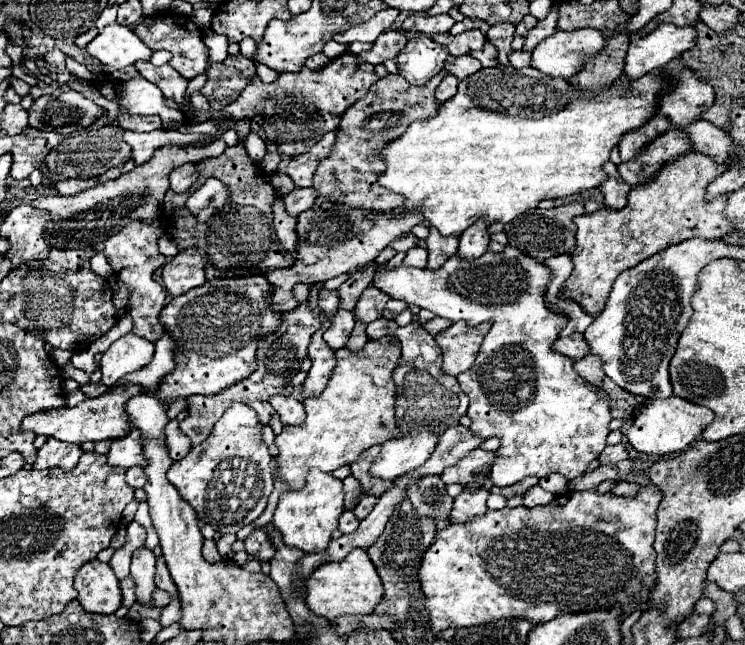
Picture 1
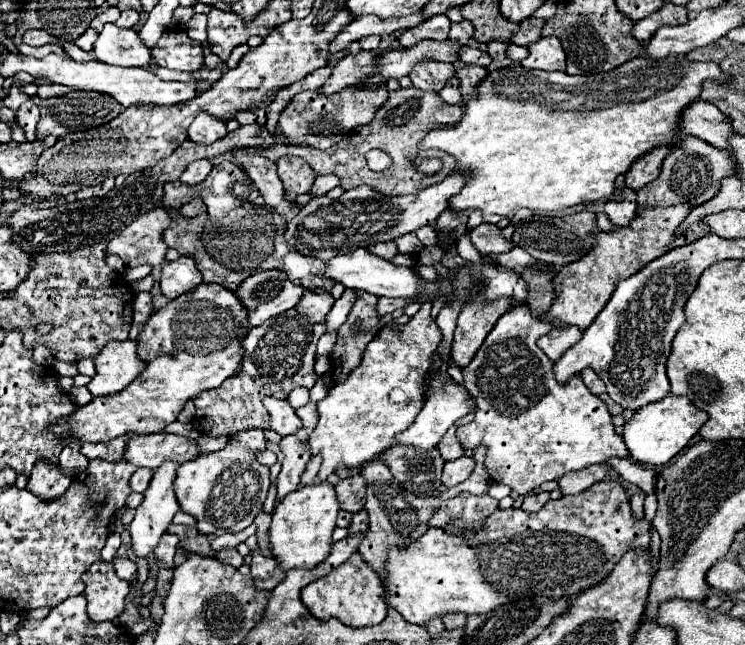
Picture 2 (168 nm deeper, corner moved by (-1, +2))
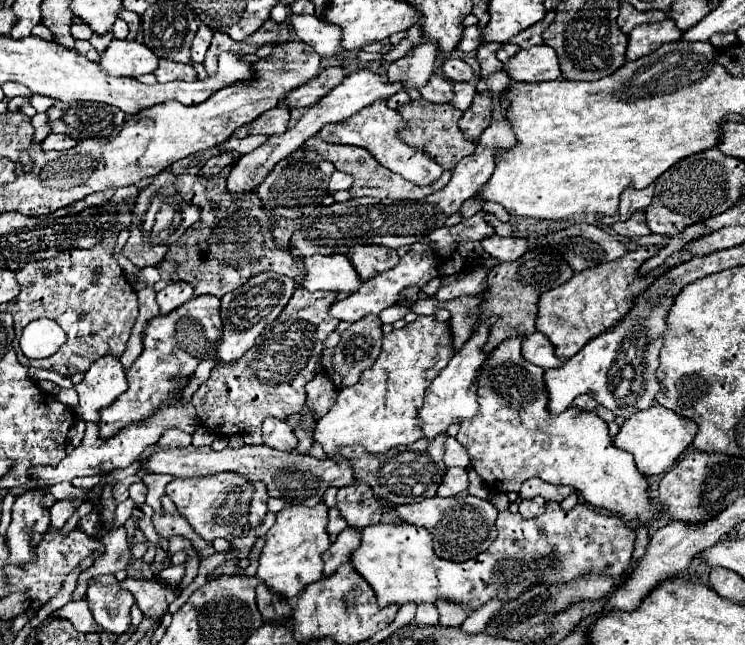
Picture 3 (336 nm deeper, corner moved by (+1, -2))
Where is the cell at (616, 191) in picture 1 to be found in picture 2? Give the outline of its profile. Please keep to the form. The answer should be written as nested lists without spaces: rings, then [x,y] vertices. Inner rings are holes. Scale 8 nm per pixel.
[[[629,186],[621,188],[621,200],[609,198],[605,202],[605,214],[615,226],[627,226],[633,220],[635,210],[637,210],[637,200],[635,200],[635,192],[629,190]]]

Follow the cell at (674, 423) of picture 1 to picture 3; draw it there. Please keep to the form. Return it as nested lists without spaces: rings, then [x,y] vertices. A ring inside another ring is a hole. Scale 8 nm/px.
[[[655,404],[647,410],[631,414],[621,426],[619,434],[613,438],[613,446],[631,452],[635,456],[635,464],[641,470],[641,474],[651,476],[651,474],[667,472],[683,454],[683,450],[693,442],[695,434],[697,434],[697,426],[693,420],[681,418],[675,412]]]

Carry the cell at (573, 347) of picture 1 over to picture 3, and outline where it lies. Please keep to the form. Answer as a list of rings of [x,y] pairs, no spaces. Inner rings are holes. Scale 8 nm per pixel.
[[[533,332],[523,338],[521,354],[523,358],[527,358],[527,362],[533,362],[535,366],[541,366],[545,370],[557,368],[561,364],[561,360],[555,356],[553,344],[541,332]]]

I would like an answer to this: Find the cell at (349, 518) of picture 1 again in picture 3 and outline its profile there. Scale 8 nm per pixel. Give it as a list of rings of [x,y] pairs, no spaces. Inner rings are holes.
[[[329,508],[329,522],[327,522],[327,532],[329,534],[341,534],[347,528],[345,518],[339,514],[337,508]]]

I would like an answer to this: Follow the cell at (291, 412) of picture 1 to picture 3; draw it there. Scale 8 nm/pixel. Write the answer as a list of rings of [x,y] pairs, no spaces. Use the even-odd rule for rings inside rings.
[[[267,418],[261,428],[263,428],[263,440],[267,446],[275,450],[283,450],[283,452],[291,452],[297,448],[297,438],[285,420]]]

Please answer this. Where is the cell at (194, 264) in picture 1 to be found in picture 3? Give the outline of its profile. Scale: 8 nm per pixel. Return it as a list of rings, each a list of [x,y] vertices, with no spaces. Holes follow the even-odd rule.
[[[173,282],[165,290],[157,292],[157,304],[161,308],[161,314],[169,314],[171,310],[177,310],[193,296],[193,286],[187,282]]]

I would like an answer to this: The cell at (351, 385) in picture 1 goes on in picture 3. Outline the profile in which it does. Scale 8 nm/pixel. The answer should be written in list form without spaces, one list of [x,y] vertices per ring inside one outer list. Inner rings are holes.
[[[417,316],[415,322],[407,324],[401,330],[393,330],[383,336],[383,348],[377,358],[377,362],[371,366],[371,370],[365,370],[355,386],[339,390],[337,402],[333,408],[317,422],[313,438],[323,446],[325,454],[337,462],[341,456],[337,454],[339,446],[353,446],[361,444],[367,452],[385,452],[389,448],[411,444],[419,438],[423,438],[423,430],[419,426],[419,410],[423,406],[423,394],[425,388],[433,382],[433,378],[447,366],[449,358],[453,358],[453,334],[449,322],[439,322],[435,316]]]

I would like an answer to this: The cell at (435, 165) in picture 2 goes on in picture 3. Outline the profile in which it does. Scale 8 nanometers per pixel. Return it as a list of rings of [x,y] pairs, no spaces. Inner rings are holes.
[[[379,100],[379,102],[373,102],[371,106],[359,110],[359,114],[353,114],[345,122],[327,124],[317,134],[317,138],[325,140],[325,142],[333,142],[333,144],[349,144],[349,146],[365,148],[367,152],[371,152],[371,156],[377,162],[381,162],[381,166],[389,168],[391,172],[401,174],[405,180],[411,180],[419,186],[429,186],[441,176],[443,168],[435,160],[431,160],[423,150],[421,152],[413,150],[407,142],[403,142],[399,138],[399,130],[403,130],[403,126],[405,126],[405,122],[403,122],[401,114],[387,108],[387,100]]]

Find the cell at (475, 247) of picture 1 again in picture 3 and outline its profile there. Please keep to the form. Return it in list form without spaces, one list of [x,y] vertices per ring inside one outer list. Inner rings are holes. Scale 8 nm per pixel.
[[[489,236],[485,238],[483,242],[483,250],[487,254],[491,254],[493,258],[497,258],[499,262],[507,262],[507,260],[517,260],[525,254],[527,250],[527,240],[525,238],[519,238],[519,236],[509,236],[509,238],[503,238],[503,236]]]

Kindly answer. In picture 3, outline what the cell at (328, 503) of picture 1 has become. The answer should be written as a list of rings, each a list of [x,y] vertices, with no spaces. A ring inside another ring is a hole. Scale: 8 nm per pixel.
[[[321,502],[315,508],[307,506],[287,506],[277,514],[277,522],[269,532],[265,534],[265,546],[259,556],[259,568],[257,568],[257,578],[261,582],[267,582],[275,594],[283,594],[283,598],[295,598],[301,590],[305,590],[307,584],[313,584],[323,578],[323,552],[331,546],[329,534],[327,534],[327,506]]]

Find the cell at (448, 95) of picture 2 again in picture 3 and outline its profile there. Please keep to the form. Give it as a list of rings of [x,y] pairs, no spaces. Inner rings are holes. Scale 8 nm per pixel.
[[[455,82],[453,92],[455,92],[455,100],[451,102],[451,106],[459,108],[459,110],[467,110],[467,106],[471,106],[471,102],[475,98],[473,82]]]

